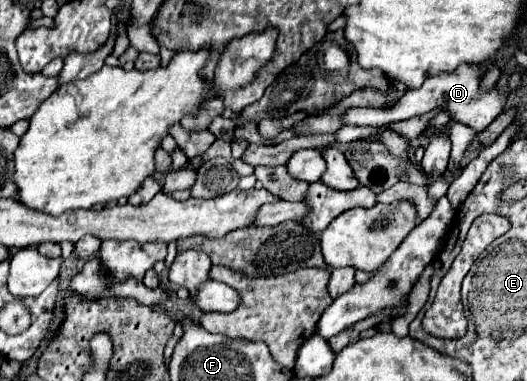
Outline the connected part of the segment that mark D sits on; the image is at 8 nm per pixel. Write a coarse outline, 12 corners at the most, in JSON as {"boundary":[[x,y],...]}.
{"boundary":[[482,65],[428,77],[388,109],[350,109],[348,125],[390,125],[442,109],[474,131],[508,93],[480,91]]}

